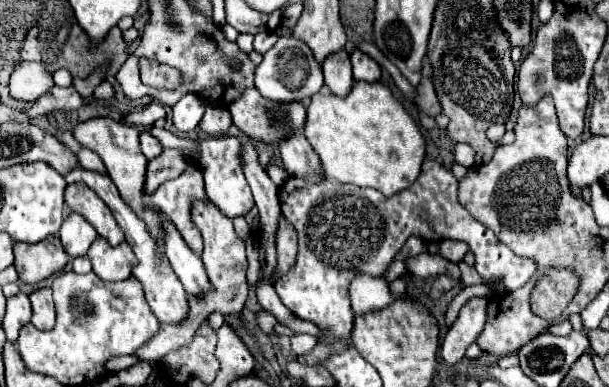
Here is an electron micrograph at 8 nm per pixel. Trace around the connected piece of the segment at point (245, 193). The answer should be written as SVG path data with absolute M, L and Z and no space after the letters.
M152 126L150 130L152 130L152 136L156 136L164 148L174 148L174 140L176 140L176 148L196 150L200 154L200 166L204 172L206 194L222 214L226 214L228 218L236 218L236 216L244 216L250 212L250 208L254 206L254 200L252 200L252 190L248 188L248 182L246 182L246 176L240 168L240 142L238 142L238 138L220 136L220 138L194 140L194 138L180 138L162 126Z

